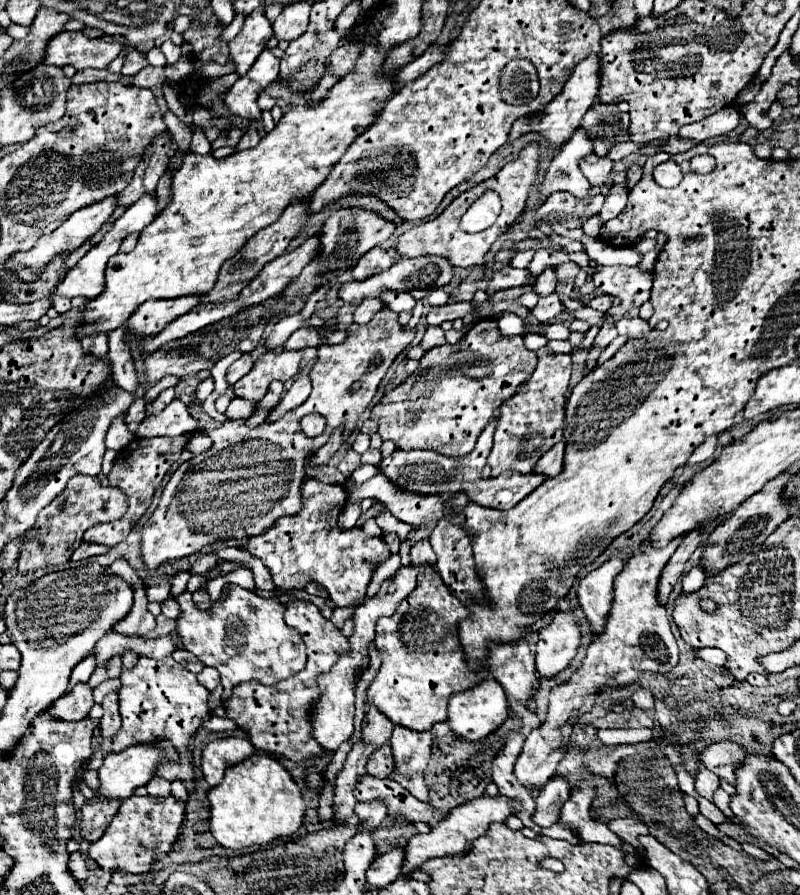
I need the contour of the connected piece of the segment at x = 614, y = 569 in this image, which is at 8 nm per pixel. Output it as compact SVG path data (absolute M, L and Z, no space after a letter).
M615 551L611 559L607 559L599 569L591 571L579 581L577 595L591 623L593 633L599 631L599 627L603 627L603 615L607 615L611 607L613 579L621 569L623 569L623 557L621 557L621 551Z

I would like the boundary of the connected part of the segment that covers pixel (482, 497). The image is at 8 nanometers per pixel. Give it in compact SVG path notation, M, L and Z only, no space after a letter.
M507 471L495 479L475 479L471 487L467 487L467 495L471 501L493 507L493 509L511 509L519 501L523 501L531 491L535 491L547 475L541 473L517 473Z

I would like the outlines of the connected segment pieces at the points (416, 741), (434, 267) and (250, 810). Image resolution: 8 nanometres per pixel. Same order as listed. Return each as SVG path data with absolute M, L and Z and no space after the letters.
M395 725L389 743L395 759L393 775L415 775L417 771L425 771L433 743L431 733L419 733Z
M425 255L425 257L413 257L413 259L399 259L387 271L381 271L367 281L349 281L341 285L339 297L345 303L357 303L363 297L379 297L383 289L393 289L393 291L409 291L415 299L421 299L421 297L427 297L437 287L445 287L451 279L453 279L453 265L445 257Z
M251 755L247 761L227 767L223 781L209 789L209 829L219 845L241 849L249 845L267 845L279 837L293 835L305 813L305 803L299 787L281 763L267 755Z

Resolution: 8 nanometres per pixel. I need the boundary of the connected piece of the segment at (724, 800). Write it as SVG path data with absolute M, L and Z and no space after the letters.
M719 787L717 791L715 791L715 795L713 795L713 799L711 799L713 803L715 803L715 807L719 807L727 817L731 817L731 821L735 821L735 823L739 823L737 819L735 819L735 815L731 813L731 809L729 809L729 795Z

